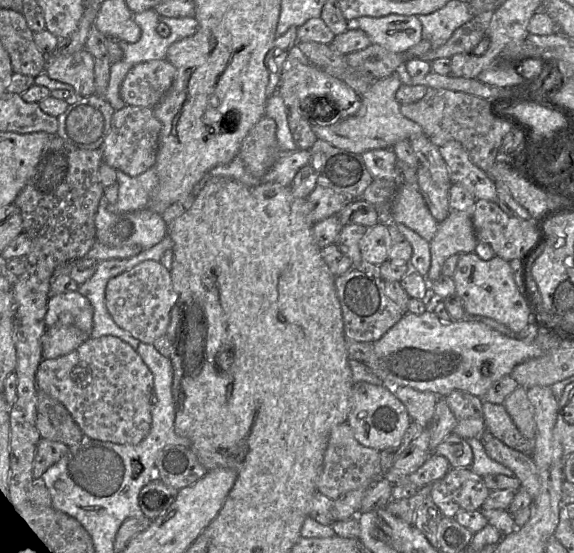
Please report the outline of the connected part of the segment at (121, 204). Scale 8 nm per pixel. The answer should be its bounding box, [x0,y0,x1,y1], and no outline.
[108,166,158,214]

